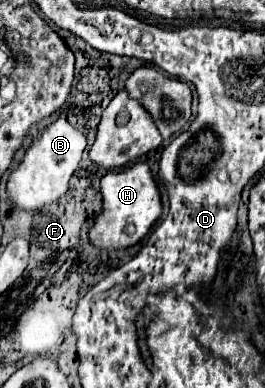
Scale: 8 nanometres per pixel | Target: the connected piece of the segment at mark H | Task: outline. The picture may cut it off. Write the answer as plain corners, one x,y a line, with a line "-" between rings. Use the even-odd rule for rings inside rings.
136,162
120,172
108,172
100,182
102,198
104,198
104,212
96,218
96,224
90,230
90,240
98,248
128,248
138,244
150,228
156,224
156,220
162,216
162,200
160,200
160,188
150,172
150,166
146,162
-
134,224
134,234
126,232
126,226

